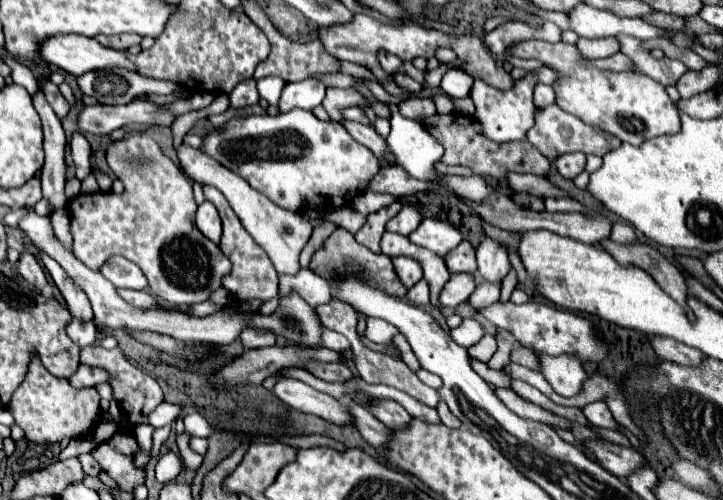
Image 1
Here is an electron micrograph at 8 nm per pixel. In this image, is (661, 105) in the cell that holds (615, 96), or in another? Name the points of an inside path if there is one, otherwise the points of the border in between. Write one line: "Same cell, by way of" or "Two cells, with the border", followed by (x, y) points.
Same cell, by way of (623, 89)

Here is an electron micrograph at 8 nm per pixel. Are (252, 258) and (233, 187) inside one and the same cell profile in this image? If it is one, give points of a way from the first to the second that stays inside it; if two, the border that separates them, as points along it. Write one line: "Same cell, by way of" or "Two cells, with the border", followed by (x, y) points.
Two cells, with the border (203, 186), (211, 185), (224, 194), (244, 229), (252, 235), (256, 243), (263, 246), (279, 276)

